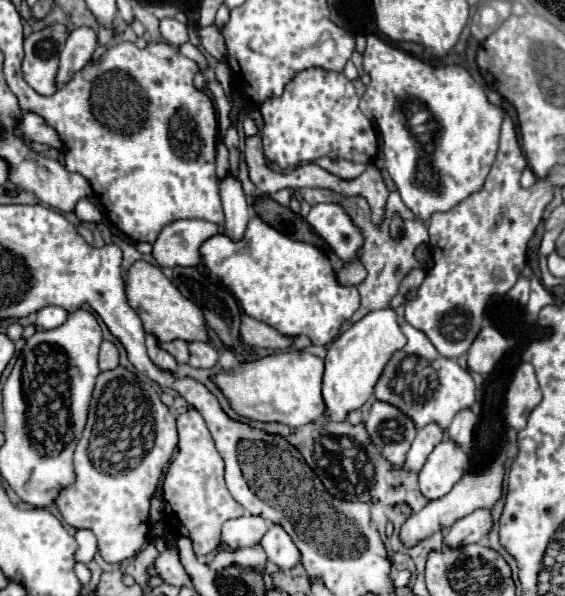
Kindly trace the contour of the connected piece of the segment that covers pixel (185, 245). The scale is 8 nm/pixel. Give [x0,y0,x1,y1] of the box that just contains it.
[153,220,219,266]

